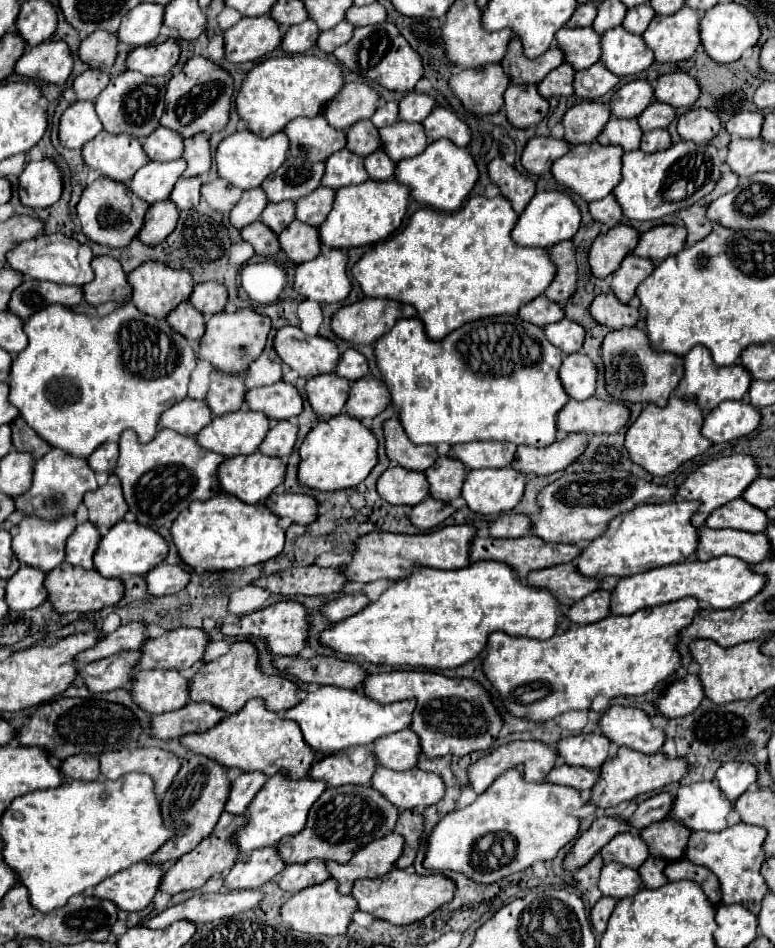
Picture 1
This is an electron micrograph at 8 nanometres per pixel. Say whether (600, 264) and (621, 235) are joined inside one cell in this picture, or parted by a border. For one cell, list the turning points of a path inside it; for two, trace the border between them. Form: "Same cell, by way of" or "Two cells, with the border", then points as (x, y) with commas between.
Same cell, by way of (600, 258)

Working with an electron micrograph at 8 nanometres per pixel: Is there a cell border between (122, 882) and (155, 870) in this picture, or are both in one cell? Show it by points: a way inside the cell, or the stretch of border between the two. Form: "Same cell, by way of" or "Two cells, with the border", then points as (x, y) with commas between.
Same cell, by way of (125, 888)

